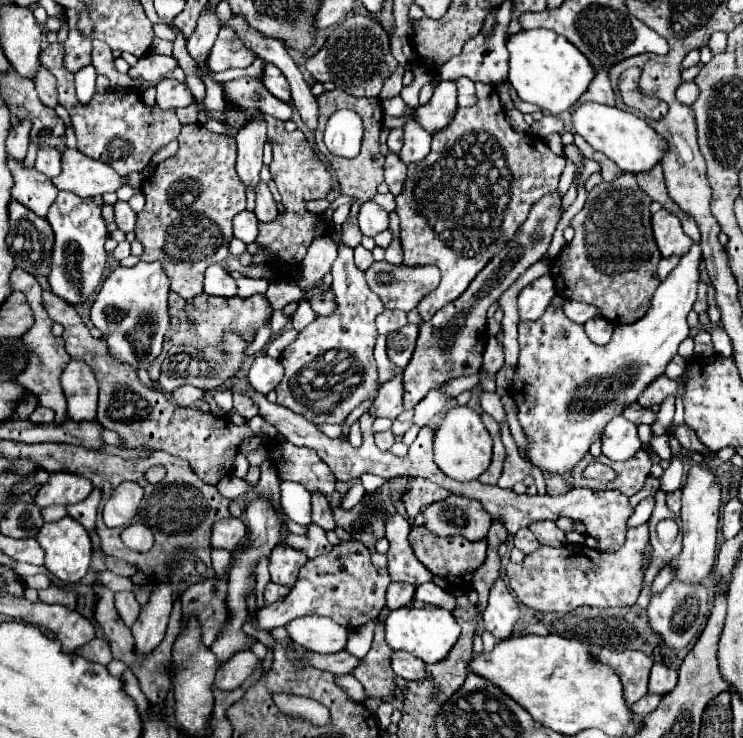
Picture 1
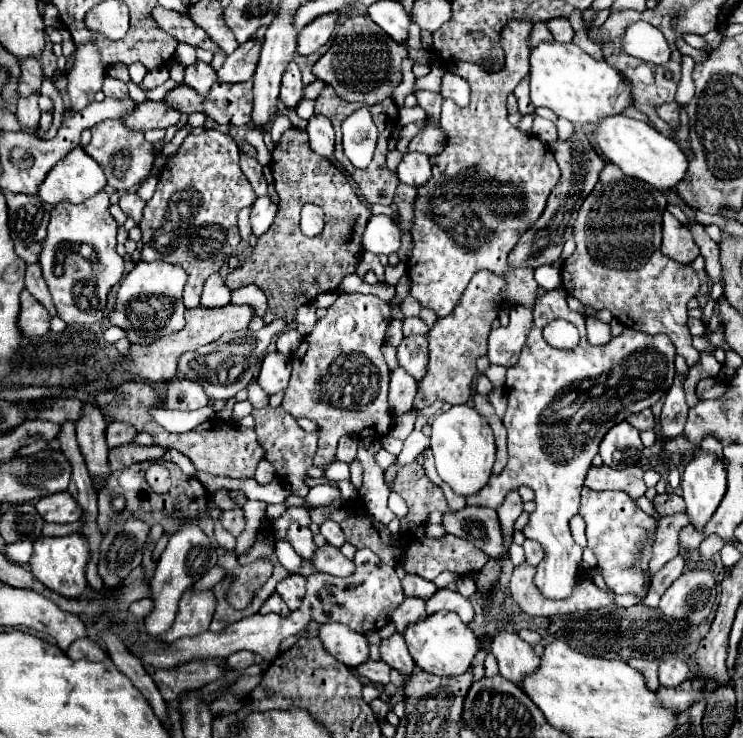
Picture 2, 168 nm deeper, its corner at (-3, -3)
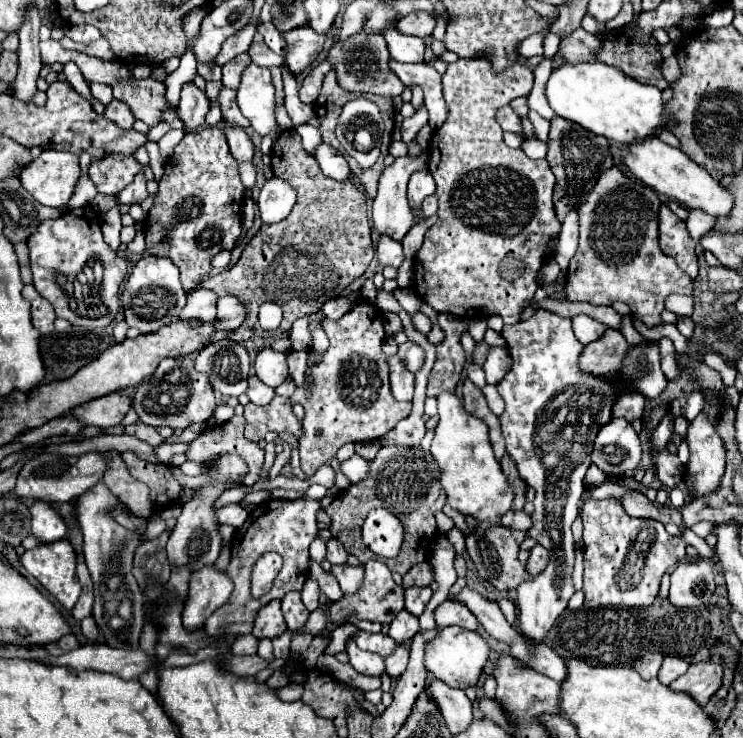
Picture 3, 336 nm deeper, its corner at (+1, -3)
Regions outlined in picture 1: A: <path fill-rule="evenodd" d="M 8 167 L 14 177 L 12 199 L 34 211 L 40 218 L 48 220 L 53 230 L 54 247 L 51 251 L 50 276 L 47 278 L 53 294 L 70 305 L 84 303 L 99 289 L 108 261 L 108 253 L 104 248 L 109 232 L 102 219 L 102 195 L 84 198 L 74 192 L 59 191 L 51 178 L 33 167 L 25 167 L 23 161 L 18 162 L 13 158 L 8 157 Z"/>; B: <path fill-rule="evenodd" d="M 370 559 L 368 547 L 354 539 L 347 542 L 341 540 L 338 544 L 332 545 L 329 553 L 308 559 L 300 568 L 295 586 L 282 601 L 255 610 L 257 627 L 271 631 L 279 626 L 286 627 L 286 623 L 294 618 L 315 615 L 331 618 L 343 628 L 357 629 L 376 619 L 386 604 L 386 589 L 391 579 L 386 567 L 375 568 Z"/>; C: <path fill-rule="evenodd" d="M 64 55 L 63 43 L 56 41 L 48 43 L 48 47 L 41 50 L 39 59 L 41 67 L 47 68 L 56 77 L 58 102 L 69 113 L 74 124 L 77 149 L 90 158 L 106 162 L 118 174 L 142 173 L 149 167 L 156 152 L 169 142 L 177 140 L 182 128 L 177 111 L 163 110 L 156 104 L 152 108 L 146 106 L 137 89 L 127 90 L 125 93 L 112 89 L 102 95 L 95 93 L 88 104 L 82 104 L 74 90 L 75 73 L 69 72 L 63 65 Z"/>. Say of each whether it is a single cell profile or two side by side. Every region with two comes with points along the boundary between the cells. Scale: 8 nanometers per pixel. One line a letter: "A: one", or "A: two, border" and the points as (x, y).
A: two, border (59, 191), (49, 206), (45, 217)
B: one
C: one

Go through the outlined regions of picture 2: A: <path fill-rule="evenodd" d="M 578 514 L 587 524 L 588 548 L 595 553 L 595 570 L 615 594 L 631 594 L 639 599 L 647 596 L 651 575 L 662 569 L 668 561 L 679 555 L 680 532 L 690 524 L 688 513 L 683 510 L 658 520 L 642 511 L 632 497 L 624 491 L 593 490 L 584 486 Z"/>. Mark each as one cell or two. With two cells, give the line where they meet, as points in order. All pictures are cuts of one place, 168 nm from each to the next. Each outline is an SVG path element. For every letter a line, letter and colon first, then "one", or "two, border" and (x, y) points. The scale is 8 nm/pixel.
A: two, border (658, 520), (653, 533), (651, 556), (648, 563), (648, 569), (651, 574)

